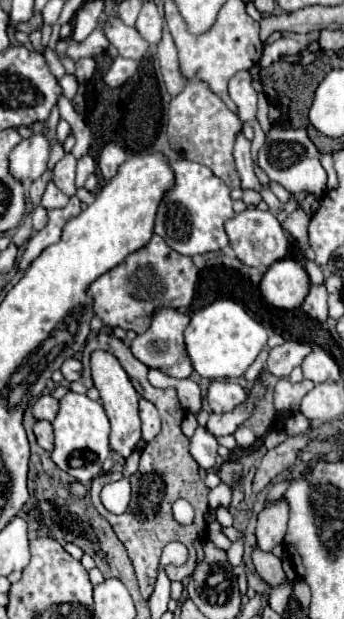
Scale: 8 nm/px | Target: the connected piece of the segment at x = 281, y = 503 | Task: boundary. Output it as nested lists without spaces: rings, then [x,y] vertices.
[[[284,497],[266,505],[258,513],[256,525],[258,547],[262,551],[272,551],[276,545],[280,545],[286,535],[286,523],[288,523],[288,503]]]

